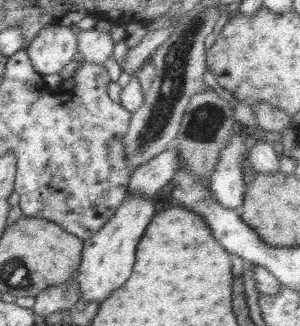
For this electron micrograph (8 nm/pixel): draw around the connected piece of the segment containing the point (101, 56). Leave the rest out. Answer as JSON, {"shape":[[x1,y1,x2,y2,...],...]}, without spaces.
{"shape":[[95,27,89,30,81,30,77,35,77,48,82,53,84,62,104,66,108,57,113,55,114,44,110,33,104,33]]}

